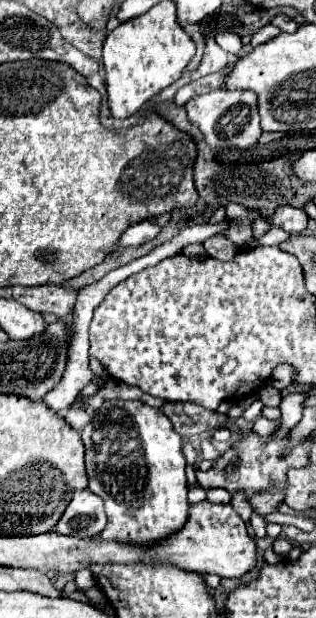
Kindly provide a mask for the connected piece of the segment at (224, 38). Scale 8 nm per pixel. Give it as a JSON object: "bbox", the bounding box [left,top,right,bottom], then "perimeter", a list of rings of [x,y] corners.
{"bbox":[215,33,243,55],"perimeter":[[[219,33],[219,35],[215,37],[215,41],[217,41],[217,45],[219,45],[221,49],[225,49],[227,53],[233,53],[233,55],[237,55],[237,51],[243,47],[241,37],[239,37],[237,33]]]}

